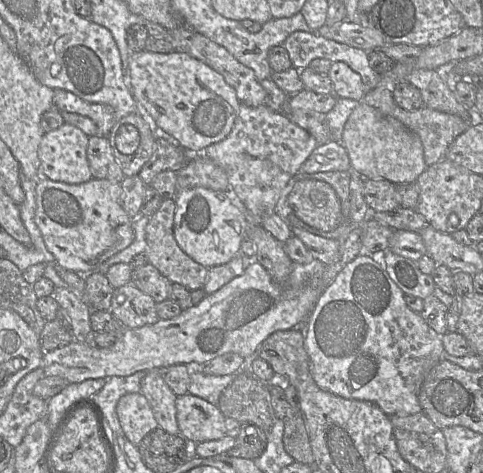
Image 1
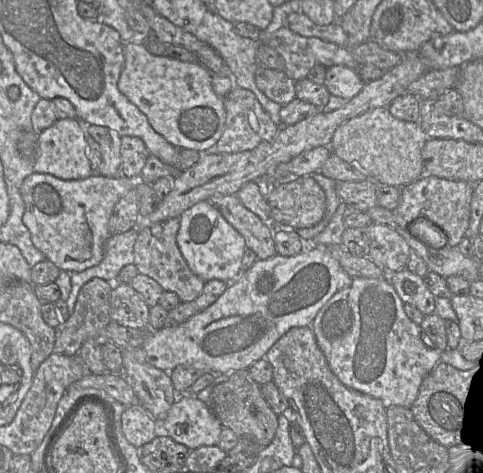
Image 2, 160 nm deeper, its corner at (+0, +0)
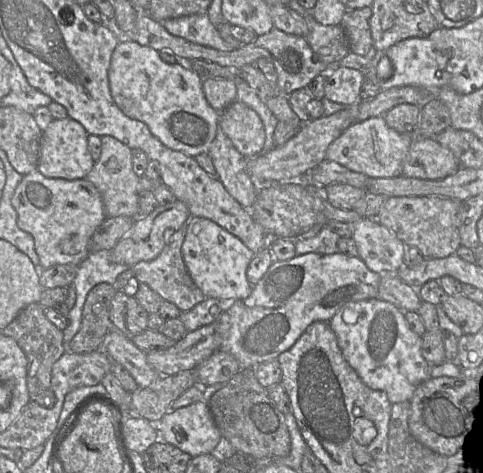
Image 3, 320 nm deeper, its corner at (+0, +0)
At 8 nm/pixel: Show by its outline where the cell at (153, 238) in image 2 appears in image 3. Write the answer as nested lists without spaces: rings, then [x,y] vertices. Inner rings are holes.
[[[187,222],[173,233],[161,253],[155,259],[140,261],[131,268],[139,283],[149,286],[163,300],[177,306],[181,312],[192,309],[206,298],[190,277],[182,257],[182,245],[186,232]]]

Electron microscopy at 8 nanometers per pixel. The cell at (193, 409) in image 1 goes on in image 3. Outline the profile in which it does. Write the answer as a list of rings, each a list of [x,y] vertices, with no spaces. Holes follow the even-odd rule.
[[[204,401],[168,411],[155,425],[167,443],[192,457],[211,453],[222,437]]]

